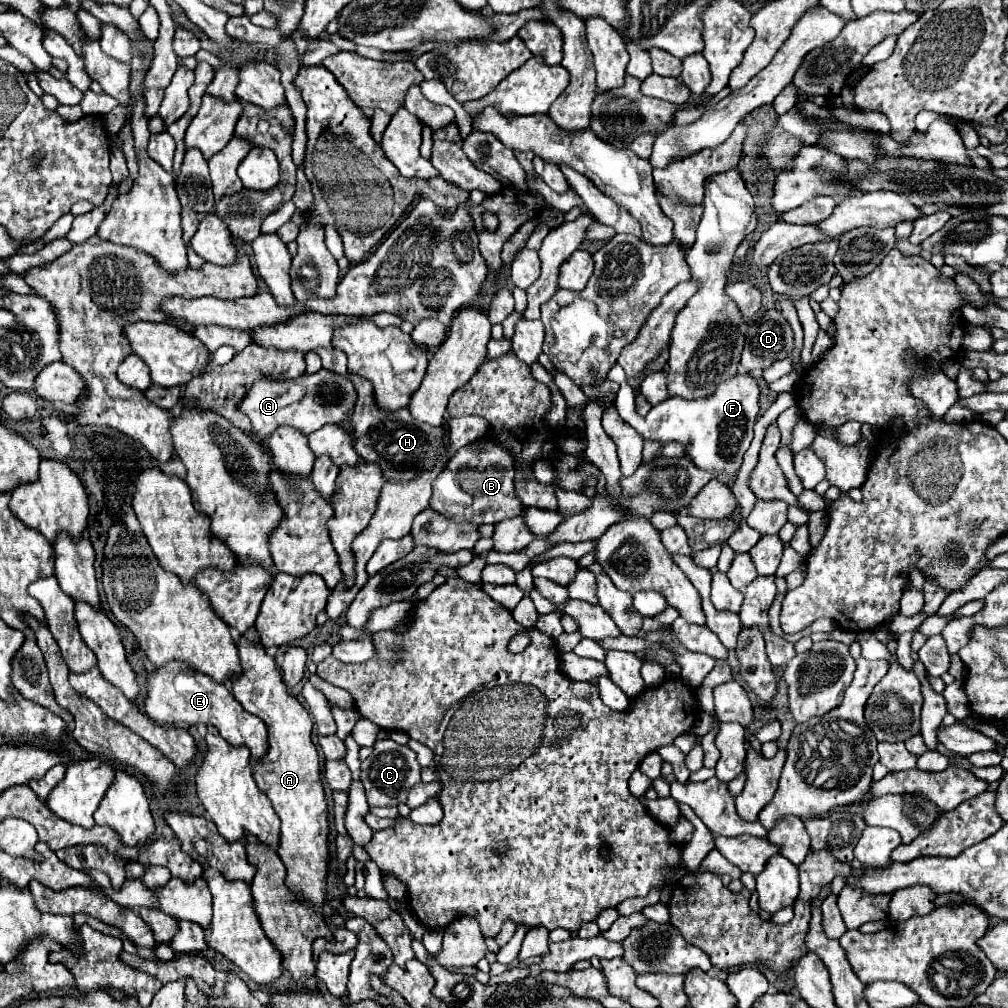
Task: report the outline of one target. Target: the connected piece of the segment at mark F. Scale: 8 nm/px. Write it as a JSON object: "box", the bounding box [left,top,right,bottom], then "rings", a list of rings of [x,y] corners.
{"box":[607,363,759,475],"rings":[[[618,363],[608,372],[607,380],[616,381],[621,385],[615,397],[617,411],[645,439],[659,439],[661,443],[679,441],[687,445],[689,457],[701,469],[715,471],[715,473],[727,471],[729,475],[739,471],[743,455],[751,445],[753,423],[759,413],[759,385],[751,375],[737,373],[733,379],[723,381],[723,385],[717,385],[717,389],[709,397],[701,397],[701,399],[669,397],[657,403],[655,407],[651,407],[651,411],[645,417],[635,413],[633,390],[628,385],[626,374]]]}

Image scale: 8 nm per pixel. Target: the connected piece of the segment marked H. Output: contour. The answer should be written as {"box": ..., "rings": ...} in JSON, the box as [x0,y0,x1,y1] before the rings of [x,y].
{"box":[317,349,447,483],"rings":[[[317,349],[317,353],[325,369],[351,377],[353,387],[357,389],[355,409],[349,415],[349,427],[355,437],[355,451],[361,459],[381,465],[381,473],[387,481],[395,481],[395,483],[411,481],[413,477],[419,477],[421,473],[433,469],[437,461],[447,457],[445,441],[443,441],[443,435],[445,435],[443,427],[433,427],[433,425],[413,421],[413,415],[407,409],[401,409],[395,413],[379,411],[373,403],[371,383],[357,375],[349,375],[349,371],[345,371],[345,353],[341,353],[339,349]]]}

